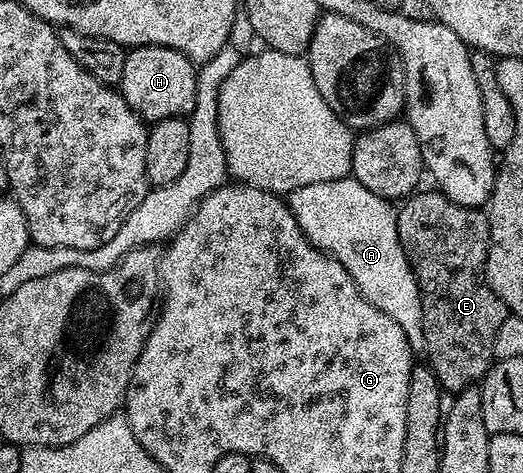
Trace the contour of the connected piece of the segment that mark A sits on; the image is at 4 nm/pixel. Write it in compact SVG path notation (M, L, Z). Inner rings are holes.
M347 175L328 183L308 183L308 187L296 187L296 191L288 195L288 204L296 223L300 223L302 234L313 245L337 259L344 267L344 271L352 275L364 299L368 299L368 303L380 307L384 315L389 315L390 318L396 319L396 323L400 323L415 358L425 358L428 351L428 339L424 339L424 311L414 272L408 263L404 247L400 247L398 209L380 195L372 195L372 191L368 191L368 187L364 187L364 183L357 181L353 175Z

